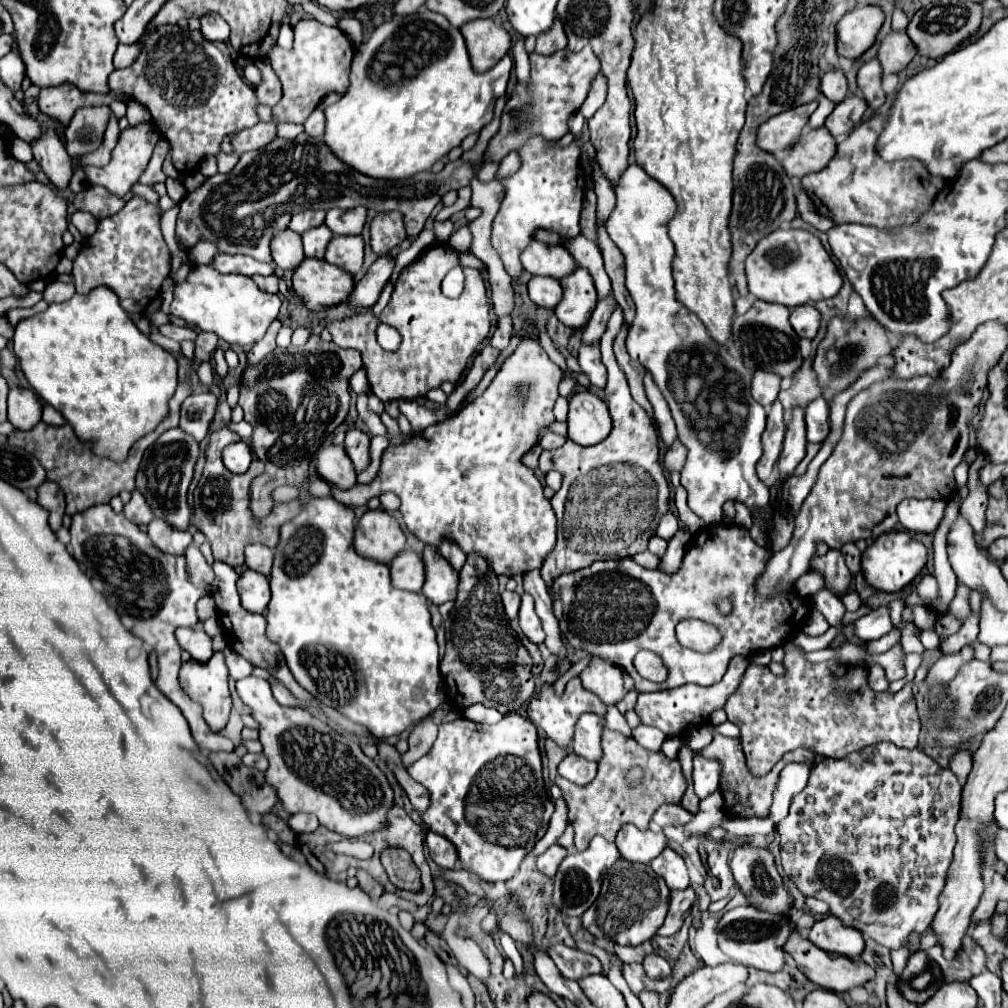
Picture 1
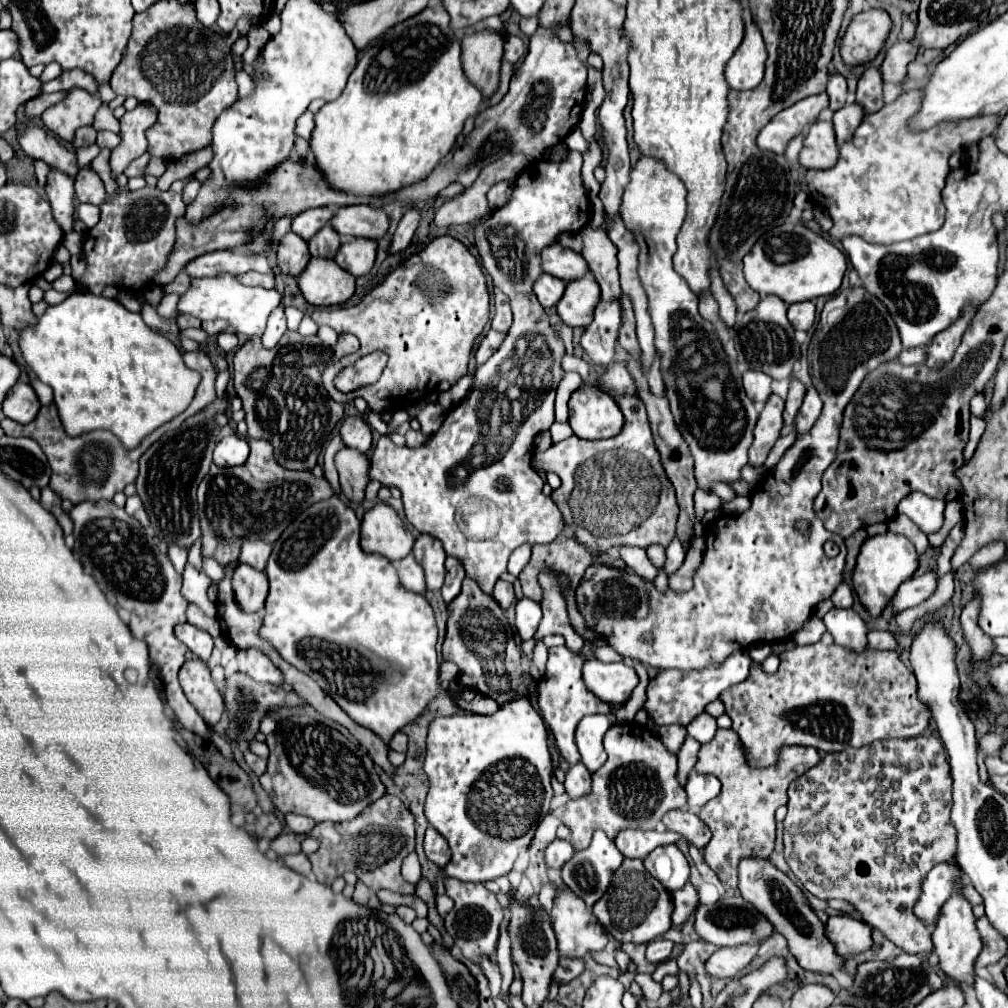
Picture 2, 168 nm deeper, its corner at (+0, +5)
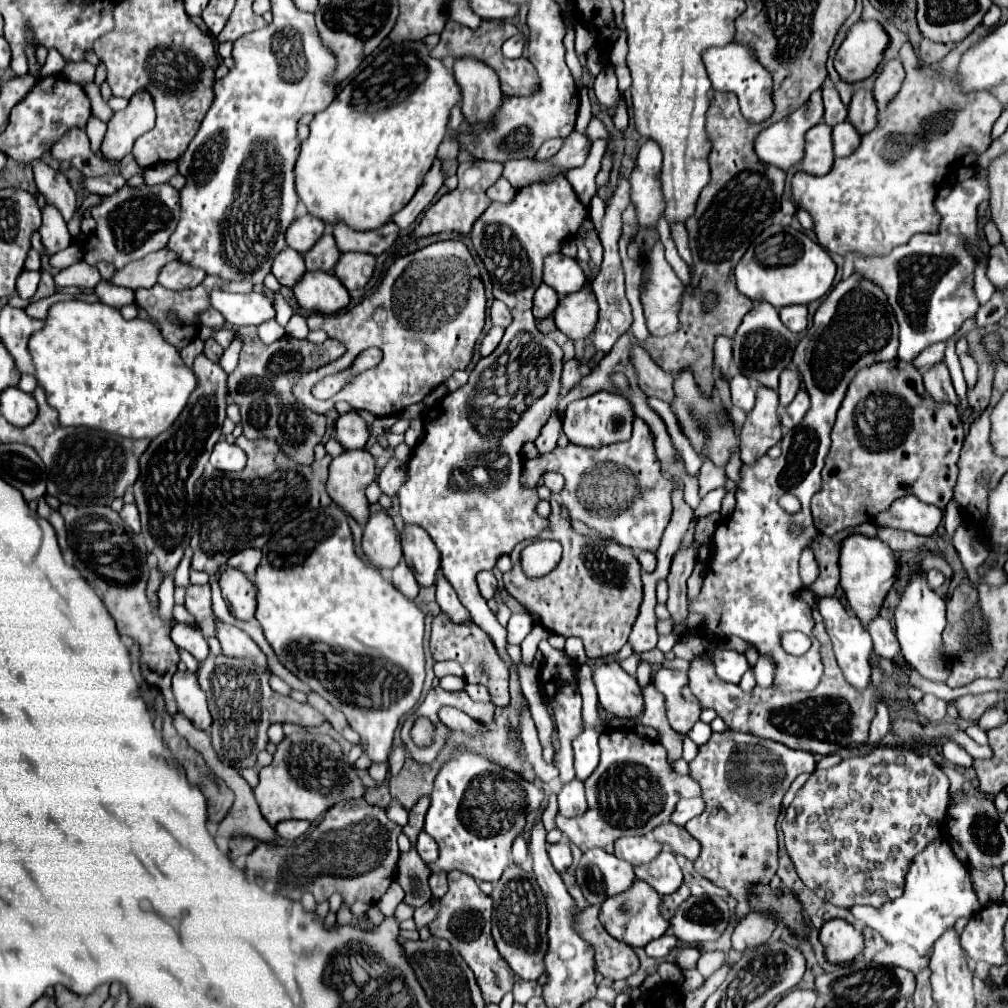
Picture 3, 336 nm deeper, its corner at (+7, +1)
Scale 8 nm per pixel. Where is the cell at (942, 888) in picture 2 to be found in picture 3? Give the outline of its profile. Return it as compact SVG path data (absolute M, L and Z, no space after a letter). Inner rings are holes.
M940 834L936 840L932 840L920 854L916 854L914 856L914 860L912 860L912 864L910 864L910 868L908 868L908 872L906 872L906 884L904 884L904 894L900 896L900 898L894 898L894 900L890 900L890 902L884 902L880 908L874 908L874 906L854 906L854 908L850 908L850 912L854 914L854 918L858 918L858 920L864 920L870 928L874 928L874 930L878 930L882 936L884 936L884 940L886 942L902 942L902 944L908 944L908 946L912 946L920 956L926 956L928 958L929 964L929 957L928 951L932 946L934 946L934 942L946 932L946 930L950 930L954 924L956 924L956 920L958 918L972 918L972 914L978 914L978 910L982 910L982 904L978 902L978 896L976 896L976 892L974 892L974 886L972 886L972 878L970 878L970 870L968 870L968 866L954 854L954 850L952 850L952 844L950 844L950 840L946 840L946 836L944 834Z

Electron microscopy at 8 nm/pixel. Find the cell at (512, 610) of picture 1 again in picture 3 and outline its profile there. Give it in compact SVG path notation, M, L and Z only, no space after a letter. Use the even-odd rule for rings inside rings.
M484 570L484 572L480 572L480 574L476 576L476 582L478 582L478 590L480 590L480 594L482 594L486 600L490 600L490 598L496 594L496 590L498 590L498 582L496 582L492 570Z

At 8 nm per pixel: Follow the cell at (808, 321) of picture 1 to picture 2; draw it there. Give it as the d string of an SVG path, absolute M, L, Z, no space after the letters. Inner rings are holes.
M797 302L791 304L789 310L789 322L795 330L809 330L815 322L815 304L813 302Z

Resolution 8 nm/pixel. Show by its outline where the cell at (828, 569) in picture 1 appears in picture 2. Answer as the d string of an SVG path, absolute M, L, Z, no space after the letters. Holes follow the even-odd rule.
M865 288L845 290L833 296L833 300L829 300L821 312L821 320L809 346L813 386L823 400L823 412L817 420L817 426L813 426L809 434L799 434L797 442L785 452L779 466L775 466L763 476L761 486L751 494L751 508L747 512L735 516L719 516L705 526L707 548L701 564L693 572L695 586L689 592L673 592L671 588L659 592L655 588L655 582L643 580L637 572L629 568L615 568L601 562L597 562L595 566L591 564L587 576L575 590L579 612L583 614L589 630L599 634L599 638L603 638L607 646L611 646L623 658L637 660L657 670L675 668L685 672L721 666L729 654L741 648L749 648L755 642L775 642L791 638L809 620L817 602L829 598L843 582L847 554L845 542L839 534L827 532L823 522L813 514L813 498L821 490L821 476L833 462L839 444L843 410L865 380L865 376L873 372L879 364L895 360L899 352L901 338L897 326L877 298L867 294ZM799 520L809 522L809 530L805 534L797 528ZM827 540L833 540L841 550L835 558L829 558L823 552L823 544Z

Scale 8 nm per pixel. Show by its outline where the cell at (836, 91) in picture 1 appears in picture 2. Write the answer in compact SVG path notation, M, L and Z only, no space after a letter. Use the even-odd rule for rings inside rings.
M833 74L827 82L827 88L825 88L827 96L829 96L829 108L831 110L839 110L841 106L845 106L845 100L847 100L847 82L841 74Z

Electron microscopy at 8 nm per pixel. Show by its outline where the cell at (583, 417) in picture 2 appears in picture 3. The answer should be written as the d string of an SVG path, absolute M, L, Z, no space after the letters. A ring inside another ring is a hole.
M600 390L588 398L570 402L566 408L564 420L562 420L562 430L568 436L568 440L576 446L584 448L602 448L608 444L616 442L626 442L632 434L632 422L634 422L634 408L632 402L620 394L620 392L606 392Z

